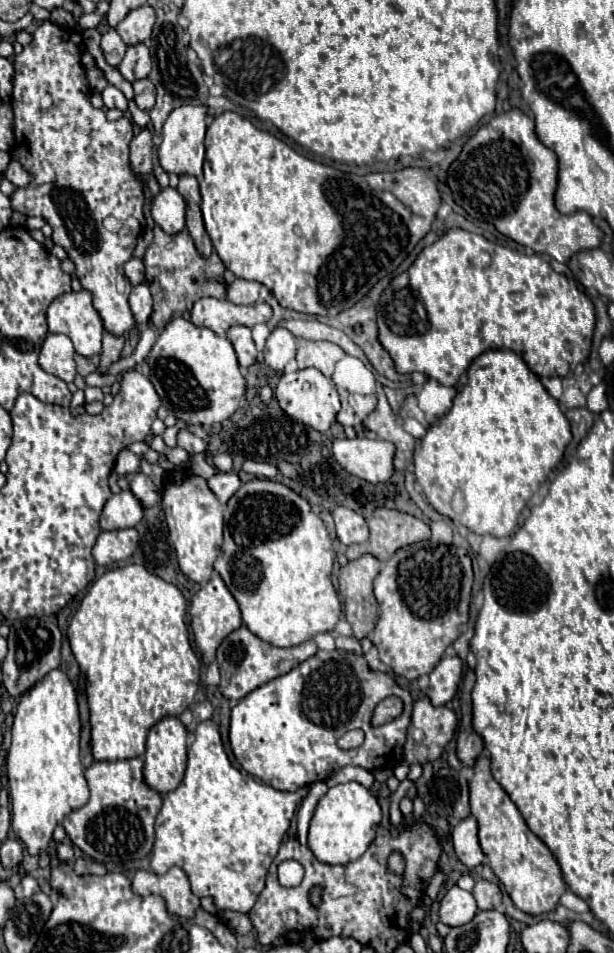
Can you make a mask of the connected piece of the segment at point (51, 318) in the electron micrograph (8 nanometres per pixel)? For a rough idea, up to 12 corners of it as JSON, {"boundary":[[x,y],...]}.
{"boundary":[[86,289],[56,297],[50,331],[76,353],[100,353],[104,327]]}

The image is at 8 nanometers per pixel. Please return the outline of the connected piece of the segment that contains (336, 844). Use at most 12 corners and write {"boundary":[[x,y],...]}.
{"boundary":[[356,781],[328,789],[308,847],[328,865],[356,861],[380,827],[380,805]]}

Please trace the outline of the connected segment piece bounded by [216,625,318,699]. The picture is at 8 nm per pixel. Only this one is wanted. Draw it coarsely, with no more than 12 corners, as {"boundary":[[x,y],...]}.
{"boundary":[[246,625],[220,643],[218,689],[226,699],[286,675],[312,657],[314,641],[288,649]]}

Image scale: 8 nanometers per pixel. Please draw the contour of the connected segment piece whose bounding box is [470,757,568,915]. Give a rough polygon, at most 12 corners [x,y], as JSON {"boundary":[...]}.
{"boundary":[[478,757],[470,809],[510,899],[546,913],[568,889],[550,849]]}

